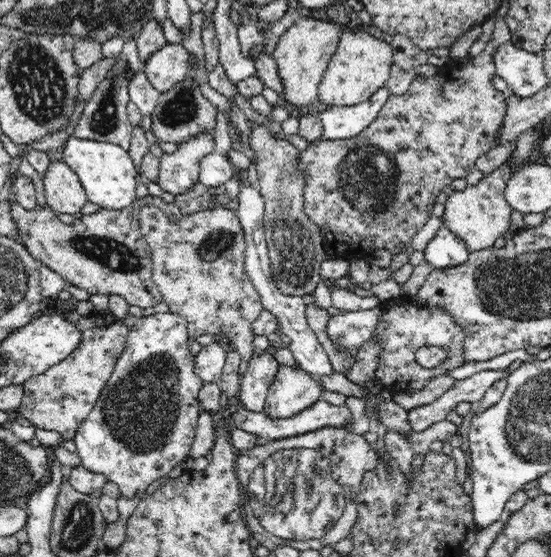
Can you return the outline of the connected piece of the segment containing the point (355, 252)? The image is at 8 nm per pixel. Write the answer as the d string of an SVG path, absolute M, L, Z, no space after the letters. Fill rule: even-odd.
M500 16L496 19L494 33L490 41L488 41L486 49L480 53L479 57L468 59L468 61L462 64L462 67L458 67L454 71L452 71L452 67L444 67L436 76L418 76L417 79L412 81L410 90L401 97L393 98L390 103L386 103L377 119L359 135L349 139L334 139L331 141L321 141L318 139L312 142L313 144L308 149L300 151L300 156L302 156L300 166L306 170L306 187L304 189L305 211L308 217L319 227L327 252L330 252L337 258L348 259L350 262L353 262L358 260L368 261L372 250L375 249L387 249L392 254L412 250L414 236L416 236L416 233L418 233L418 230L423 225L426 225L428 219L432 217L434 206L437 204L437 197L444 191L444 187L451 185L453 179L466 178L471 171L476 169L476 159L484 155L486 151L496 147L496 133L502 127L502 121L504 121L507 113L508 94L501 93L492 84L492 81L496 77L493 53L497 45L510 40L511 33L508 22L506 22L506 17ZM456 85L460 85L464 89L466 97L458 95L460 87L456 87Z

